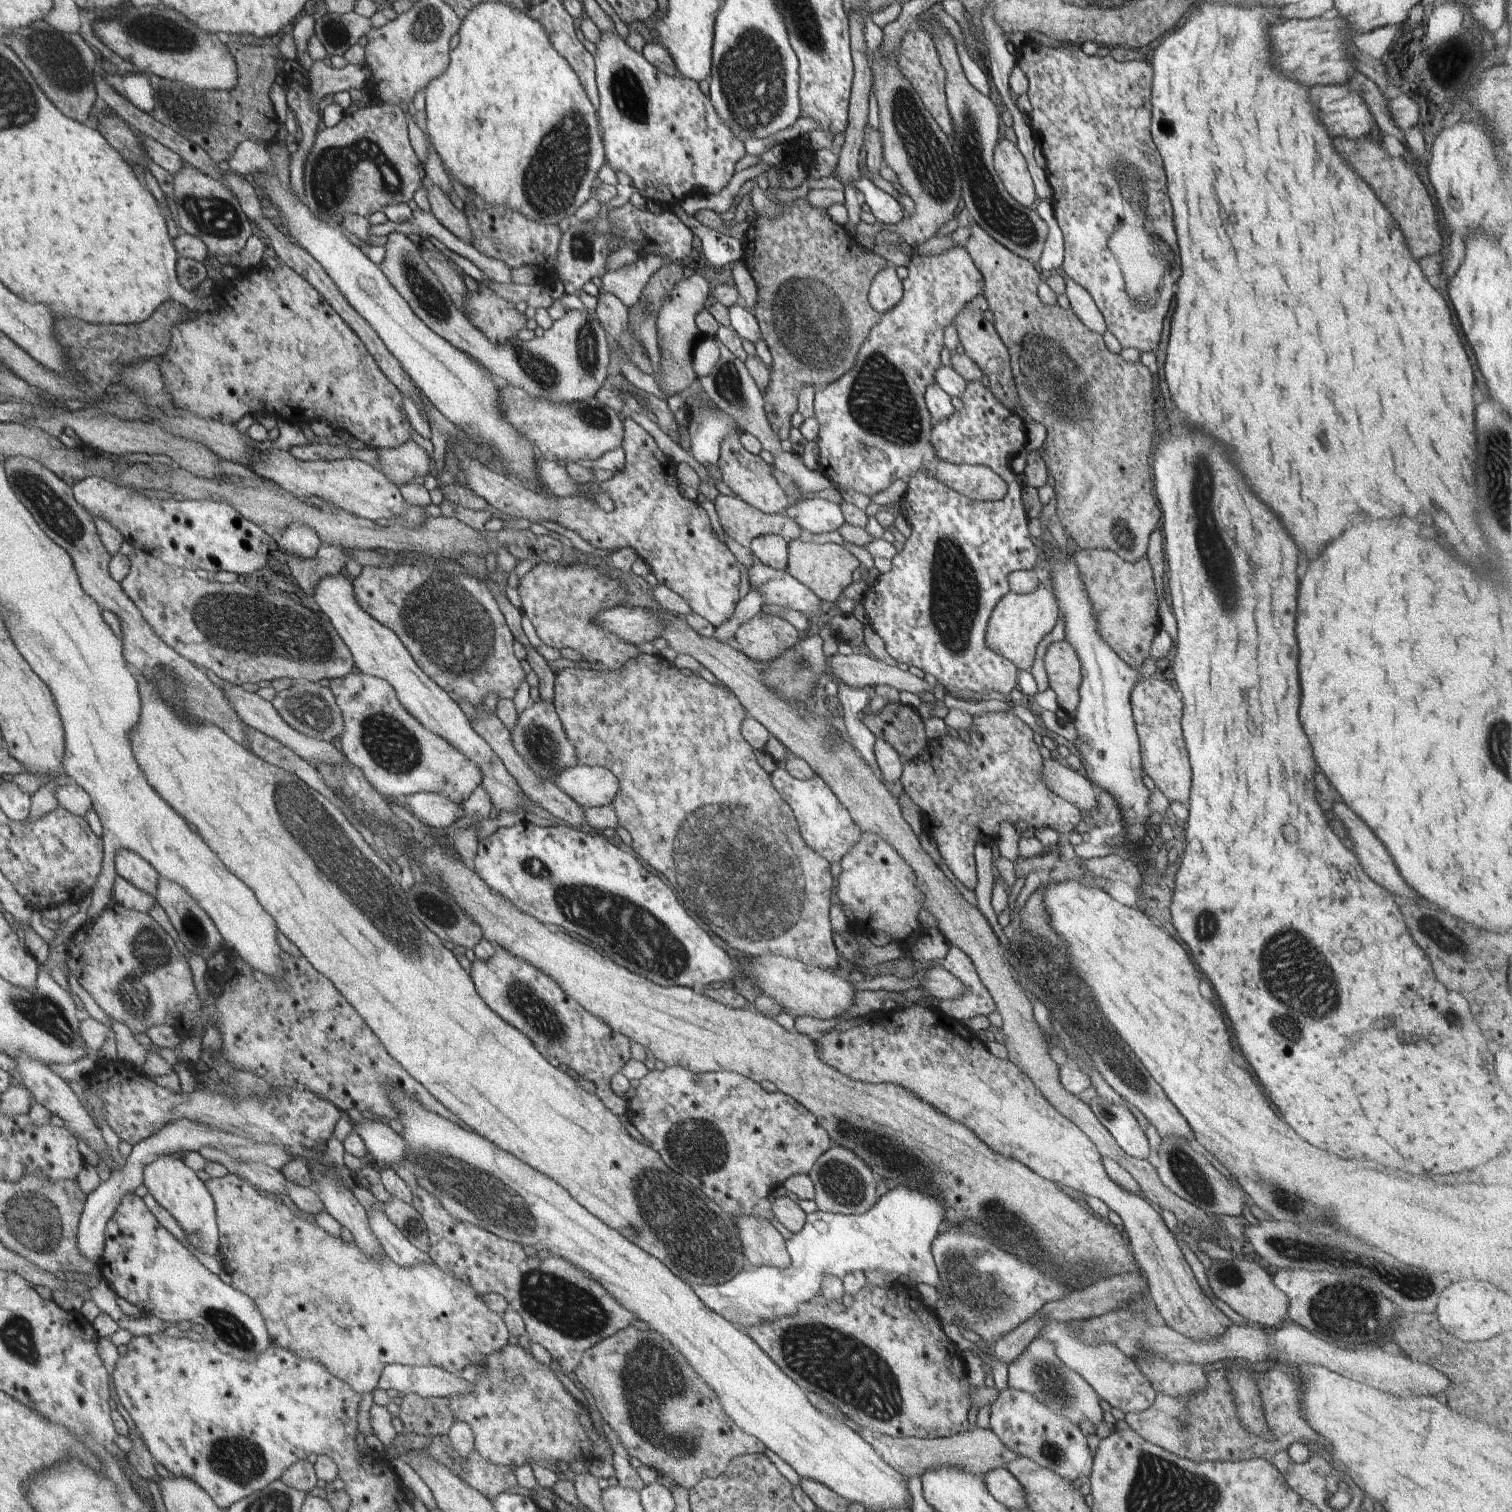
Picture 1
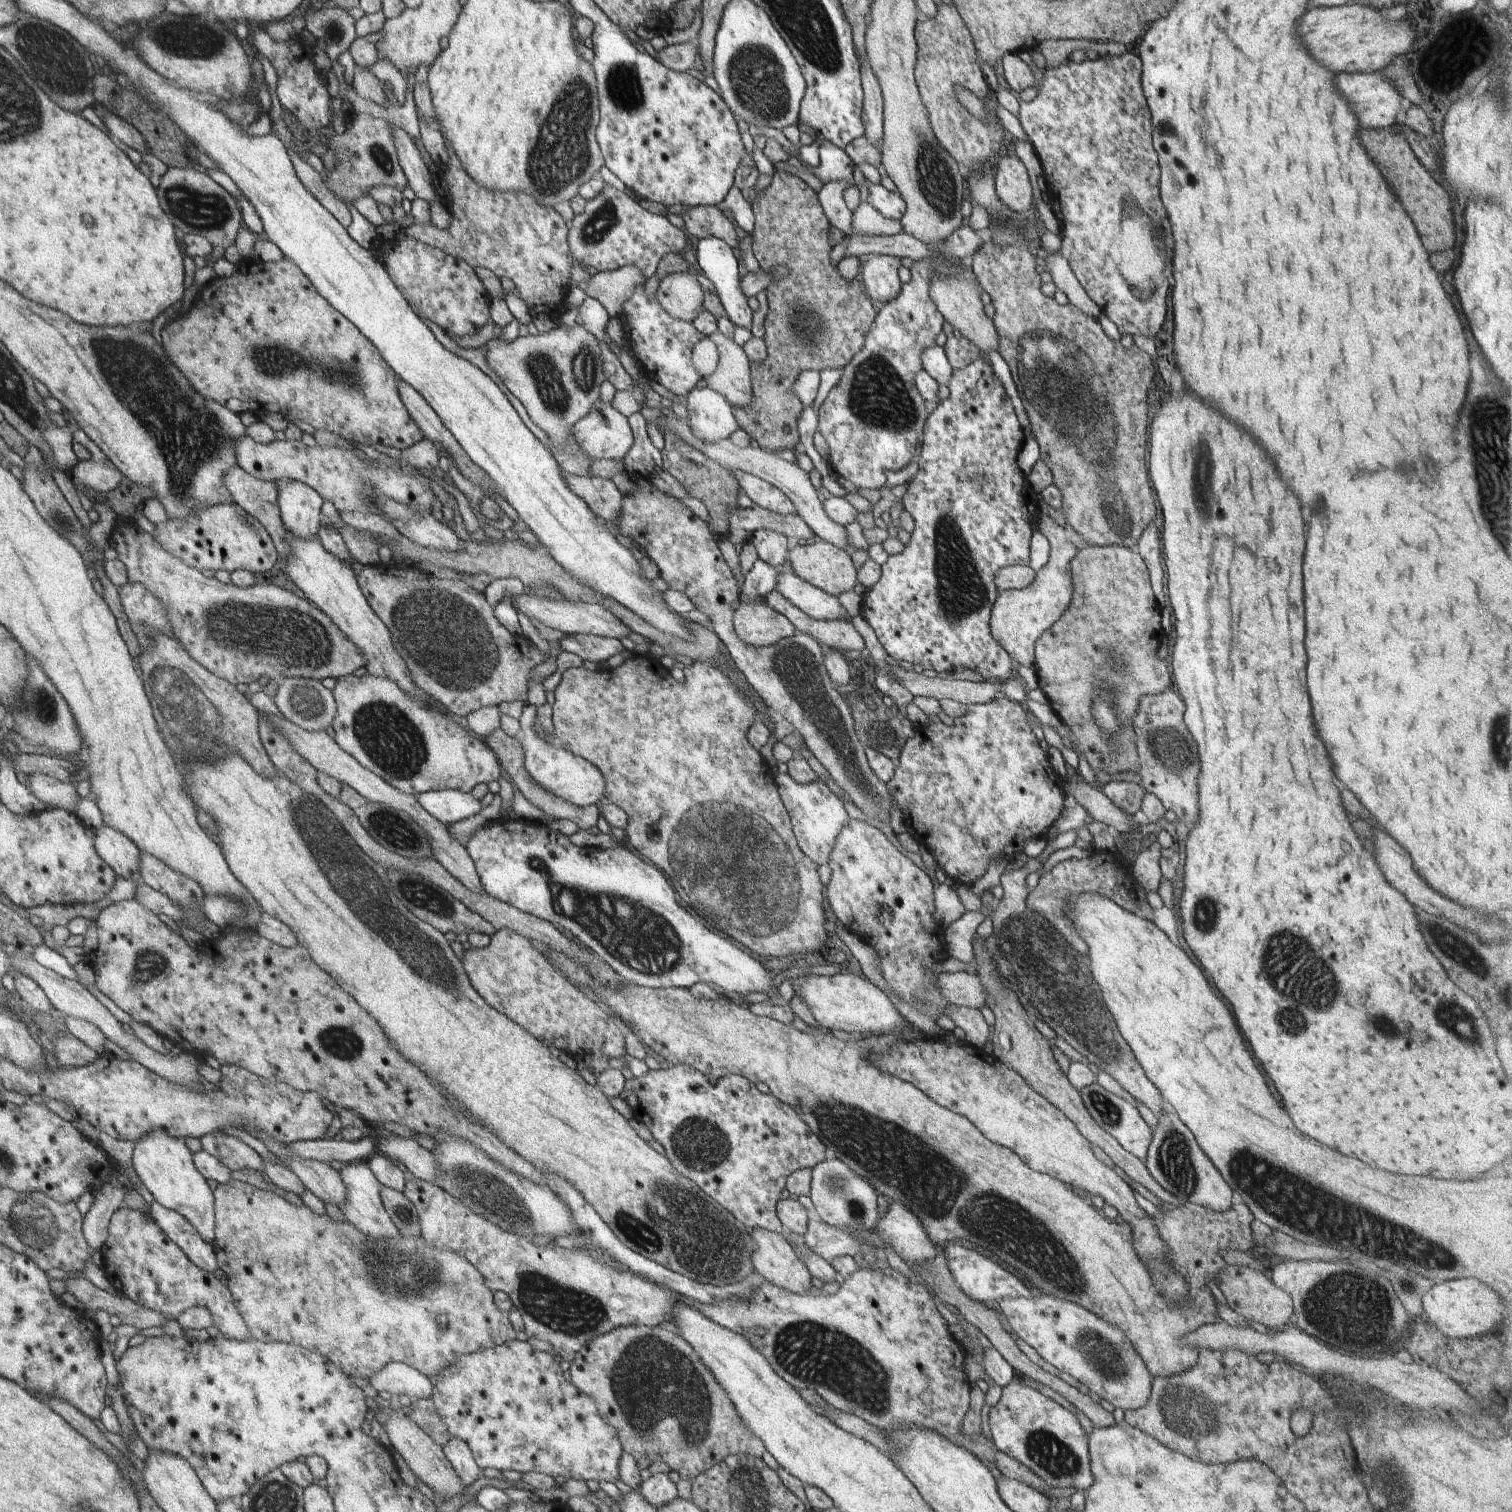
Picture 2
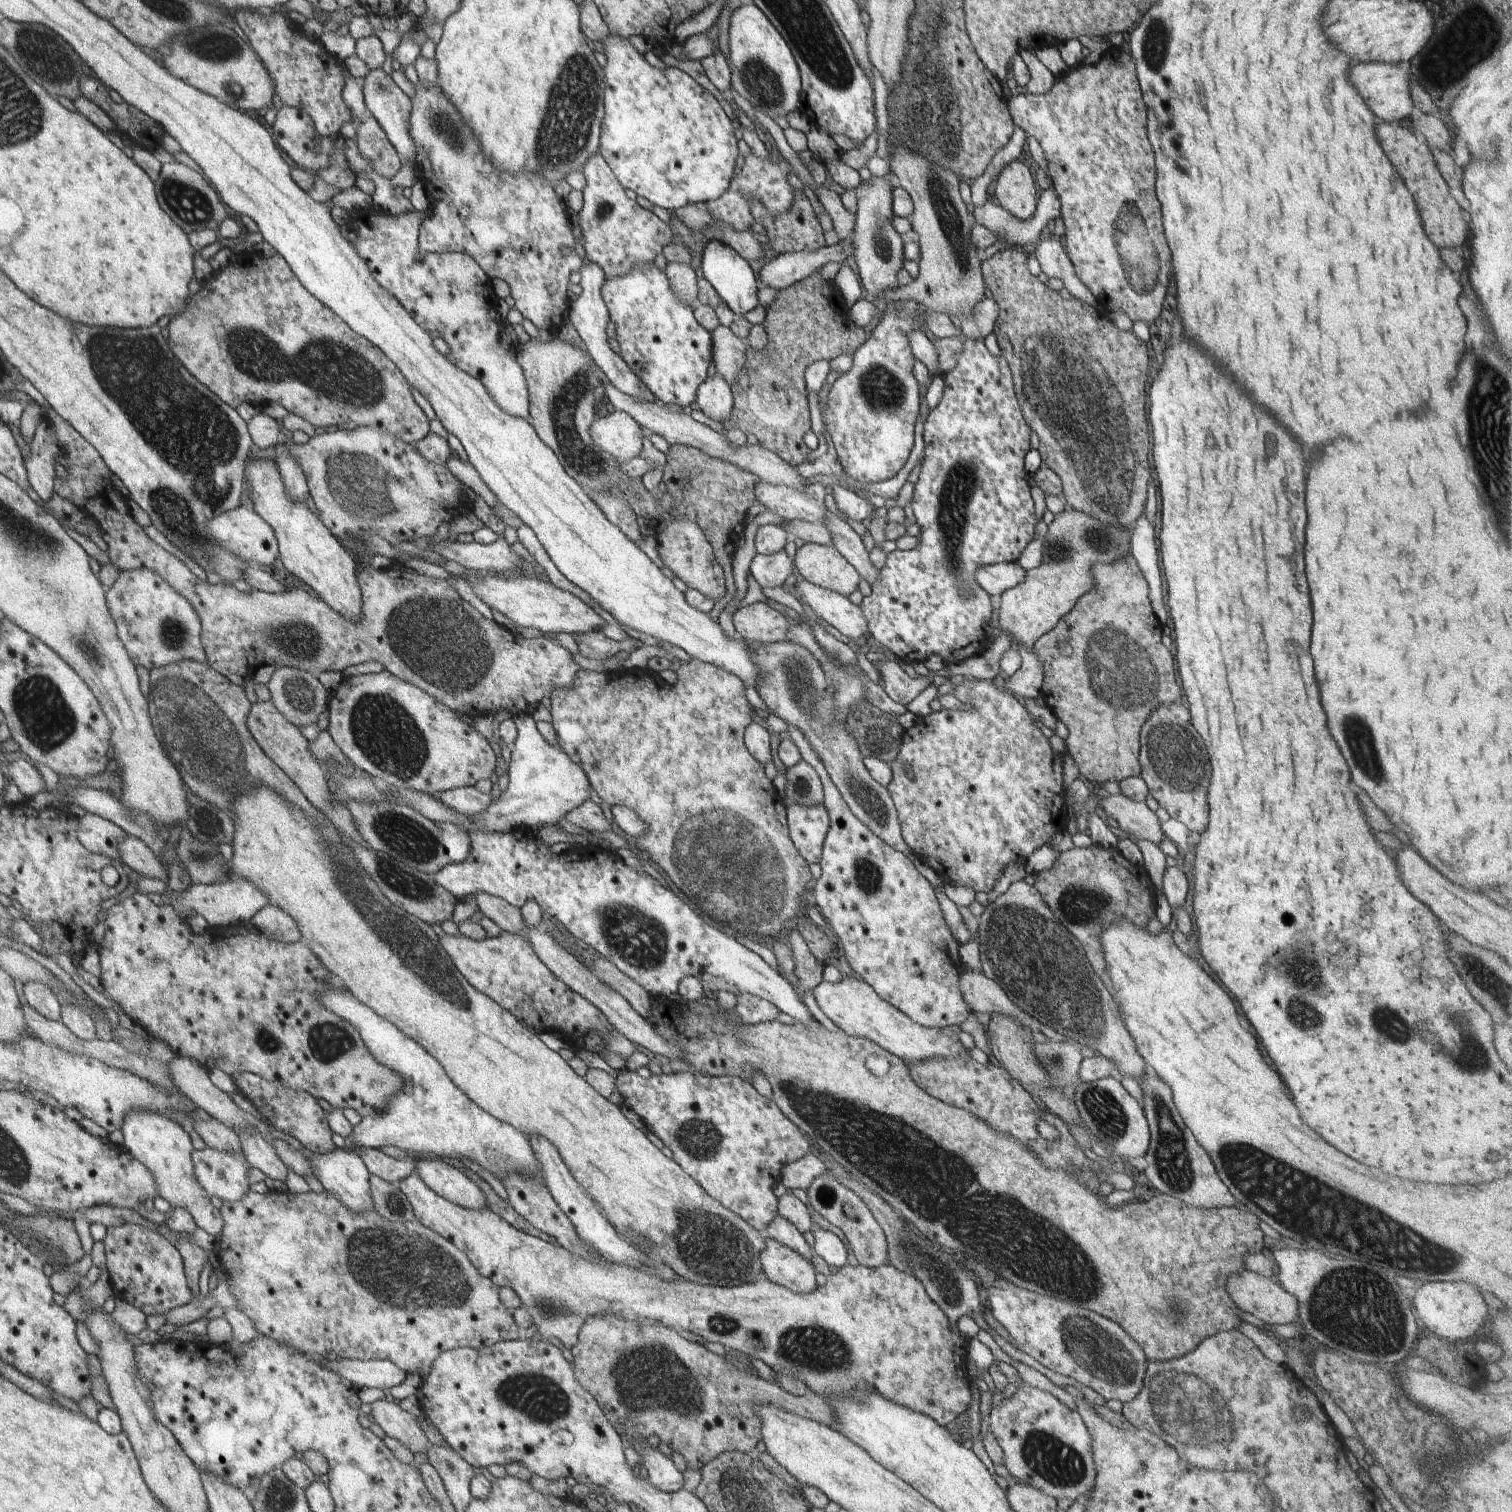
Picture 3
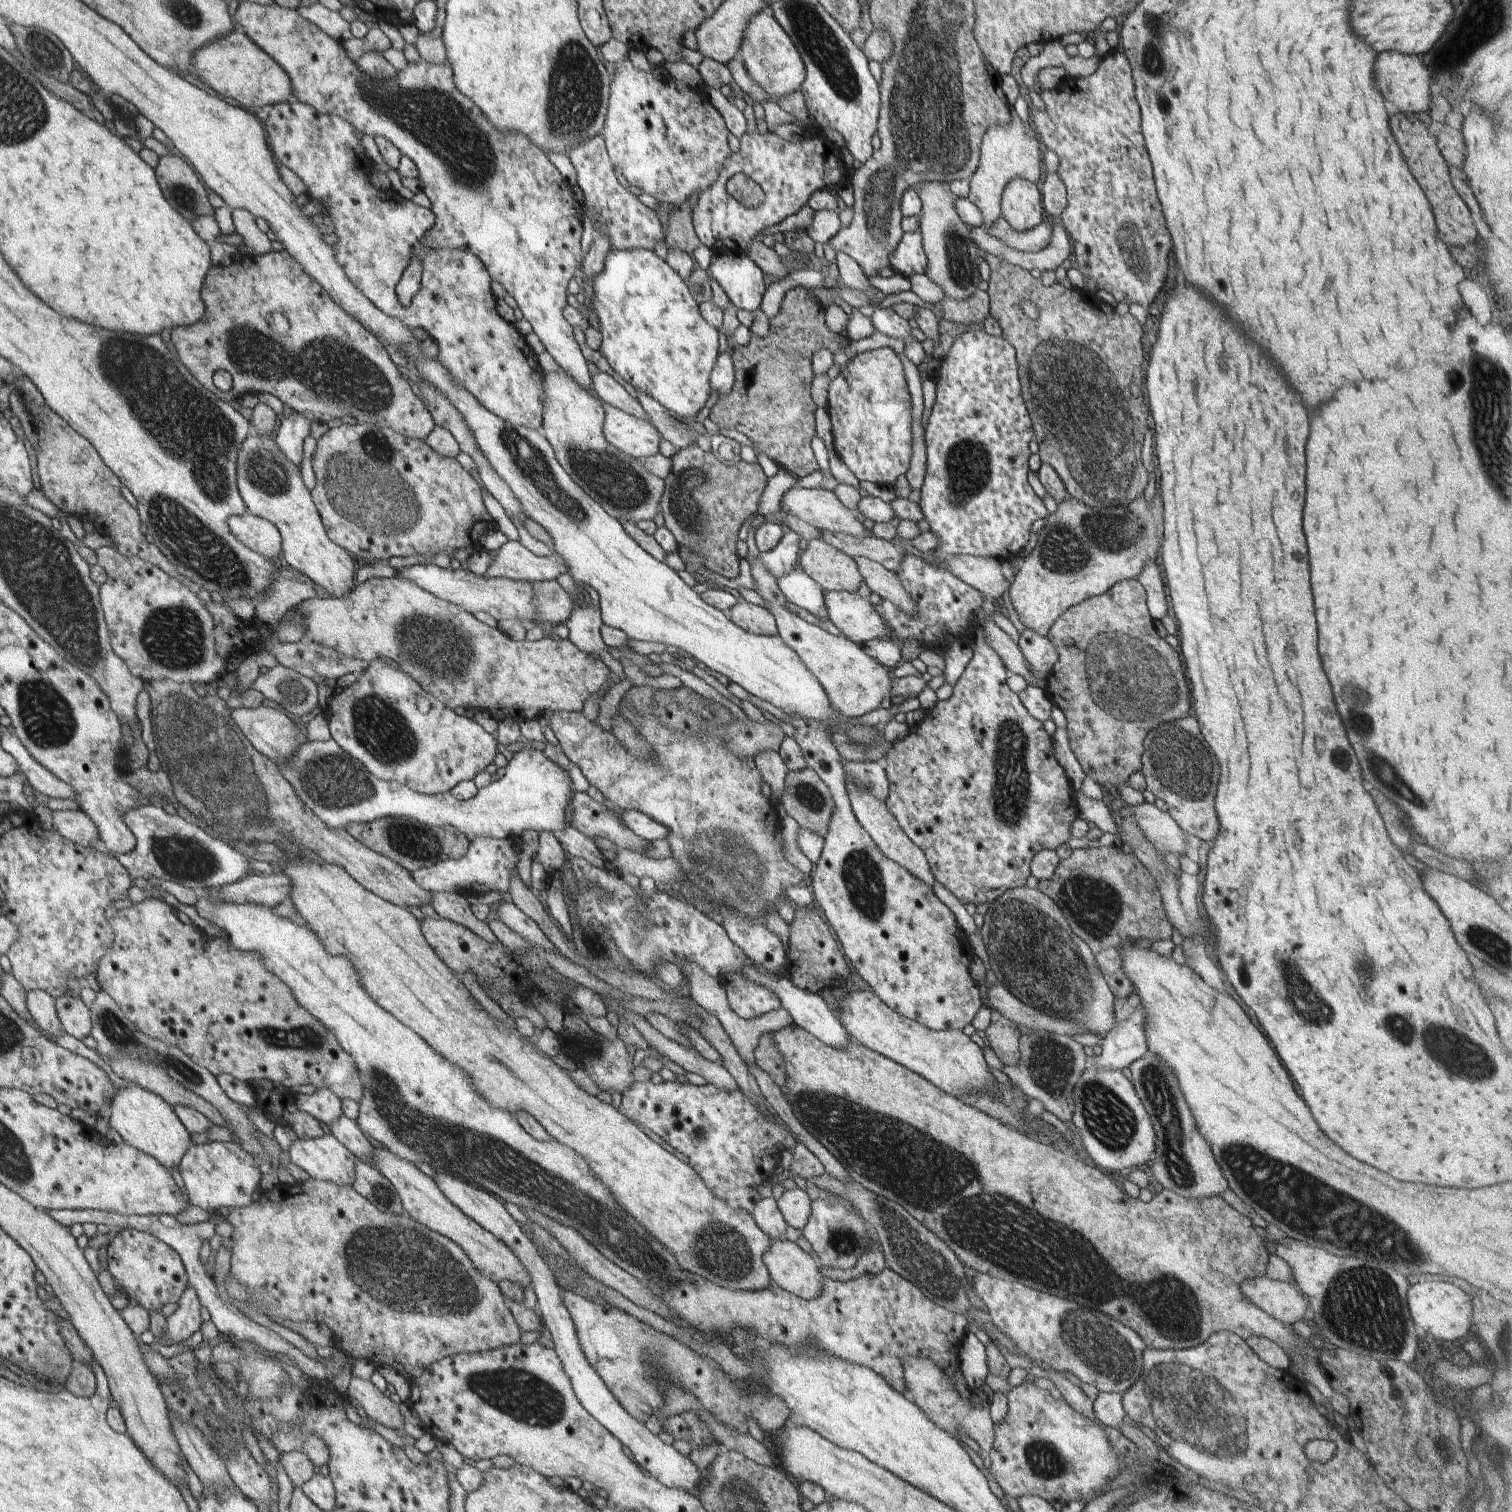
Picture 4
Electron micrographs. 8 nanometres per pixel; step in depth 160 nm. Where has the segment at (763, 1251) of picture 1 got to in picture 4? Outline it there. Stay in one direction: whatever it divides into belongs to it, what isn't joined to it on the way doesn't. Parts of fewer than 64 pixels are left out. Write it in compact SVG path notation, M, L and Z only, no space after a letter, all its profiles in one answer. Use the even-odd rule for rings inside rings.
M773 1240L762 1260L769 1269L770 1278L780 1288L804 1300L820 1296L824 1277L814 1258L800 1249L795 1241Z

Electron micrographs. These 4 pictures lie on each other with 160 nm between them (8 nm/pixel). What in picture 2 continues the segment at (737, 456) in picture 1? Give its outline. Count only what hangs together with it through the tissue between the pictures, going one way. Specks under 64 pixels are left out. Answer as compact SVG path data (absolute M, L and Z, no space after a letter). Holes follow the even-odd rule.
M740 469L730 470L741 486L741 490L744 490L744 494L752 500L754 505L782 516L797 514L792 501L779 488L762 480L758 475Z

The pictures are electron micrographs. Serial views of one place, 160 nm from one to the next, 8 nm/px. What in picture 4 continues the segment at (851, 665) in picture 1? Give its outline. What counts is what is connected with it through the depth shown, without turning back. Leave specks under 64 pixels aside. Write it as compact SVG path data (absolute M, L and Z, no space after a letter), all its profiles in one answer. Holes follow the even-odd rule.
M1026 627L1017 643L1027 662L1030 663L1029 671L1032 676L1038 680L1046 679L1055 666L1056 660L1059 659L1059 652L1053 642L1048 640L1047 636L1040 636Z

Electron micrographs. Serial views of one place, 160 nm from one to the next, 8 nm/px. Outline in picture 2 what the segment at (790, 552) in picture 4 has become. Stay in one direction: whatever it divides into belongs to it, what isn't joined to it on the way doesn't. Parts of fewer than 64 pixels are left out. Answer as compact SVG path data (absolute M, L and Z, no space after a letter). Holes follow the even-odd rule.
M756 559L752 561L752 568L744 575L745 581L740 598L744 602L754 603L756 600L764 600L767 594L776 588L779 574L773 566L762 559Z

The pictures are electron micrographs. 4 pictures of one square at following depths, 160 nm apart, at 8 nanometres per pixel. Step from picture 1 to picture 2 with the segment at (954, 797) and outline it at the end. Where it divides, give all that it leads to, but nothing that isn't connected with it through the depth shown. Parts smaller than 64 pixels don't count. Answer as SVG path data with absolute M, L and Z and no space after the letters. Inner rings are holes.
M1006 697L997 698L987 703L976 703L967 705L967 712L963 717L956 717L952 726L930 722L930 726L920 727L914 734L914 772L912 772L912 737L910 737L901 750L895 766L895 775L887 784L889 792L894 794L898 805L903 813L904 824L908 832L923 846L925 852L932 854L933 858L950 876L958 883L972 886L979 878L984 876L990 858L1004 855L1006 859L1012 860L1015 856L1025 850L1027 840L1044 836L1053 822L1056 822L1065 807L1066 794L1061 786L1061 777L1054 772L1050 765L1048 754L1040 748L1039 741L1032 733L1027 709L1022 703L1008 700Z

